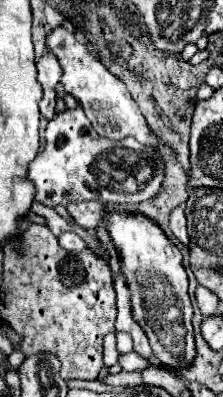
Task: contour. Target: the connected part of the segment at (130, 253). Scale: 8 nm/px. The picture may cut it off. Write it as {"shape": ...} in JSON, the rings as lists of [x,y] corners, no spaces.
{"shape":[[[108,212],[106,230],[120,256],[120,268],[126,278],[132,296],[134,320],[146,332],[154,356],[162,366],[182,368],[188,366],[194,356],[194,332],[192,332],[192,304],[188,296],[188,276],[182,264],[182,254],[156,224],[156,220],[134,212]]]}

